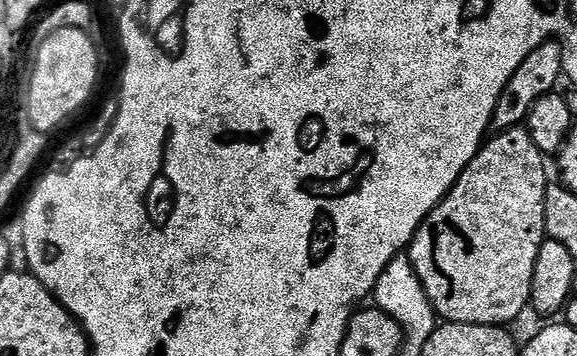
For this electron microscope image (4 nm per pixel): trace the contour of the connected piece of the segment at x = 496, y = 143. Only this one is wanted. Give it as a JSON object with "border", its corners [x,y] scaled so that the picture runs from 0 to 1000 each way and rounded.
{"border":[[[912,357],[886,360],[879,371],[853,379],[830,419],[830,430],[806,466],[799,500],[792,500],[789,520],[778,534],[778,545],[761,570],[747,598],[733,618],[731,635],[719,649],[719,666],[709,688],[709,722],[718,747],[723,781],[735,806],[737,826],[756,871],[756,879],[769,902],[785,910],[863,910],[884,913],[884,899],[893,899],[906,874],[915,874],[920,848],[920,806],[924,803],[924,747],[931,739],[931,713],[938,705],[943,674],[950,671],[945,635],[945,545],[951,497],[948,497],[948,461],[945,433],[931,421],[931,399],[917,388]]]}

